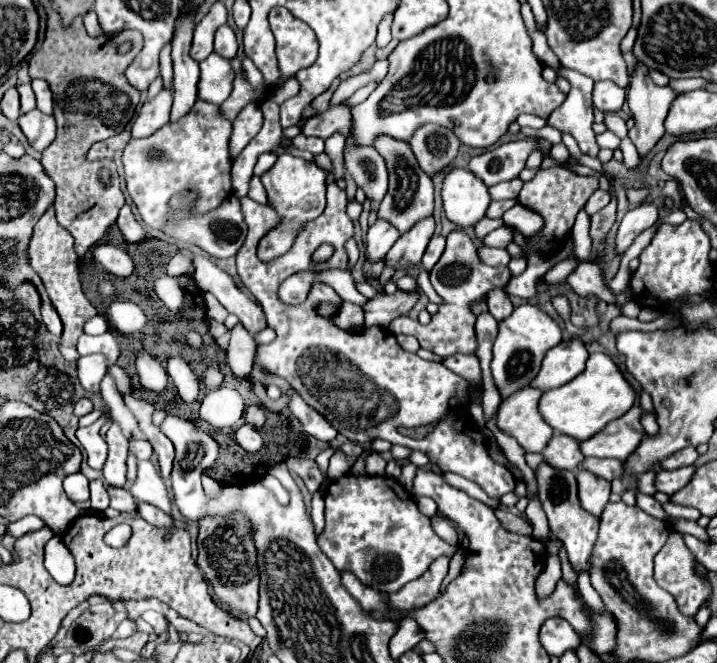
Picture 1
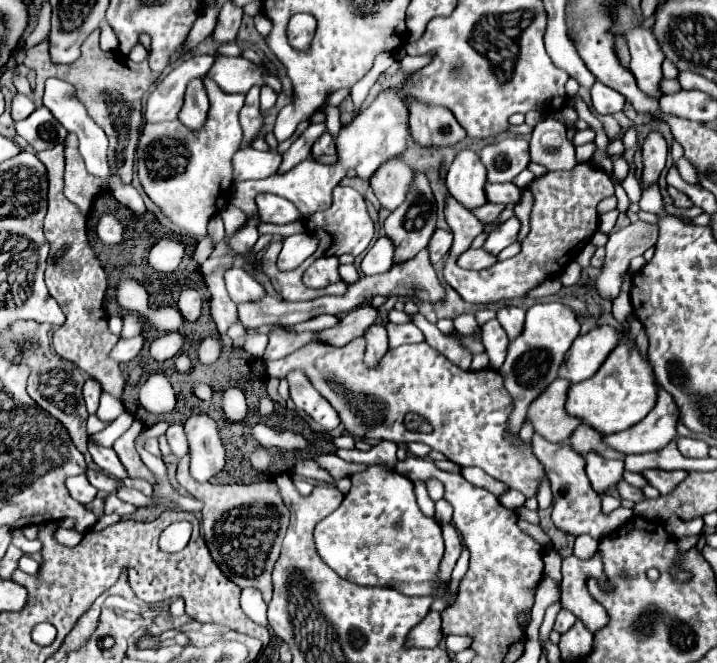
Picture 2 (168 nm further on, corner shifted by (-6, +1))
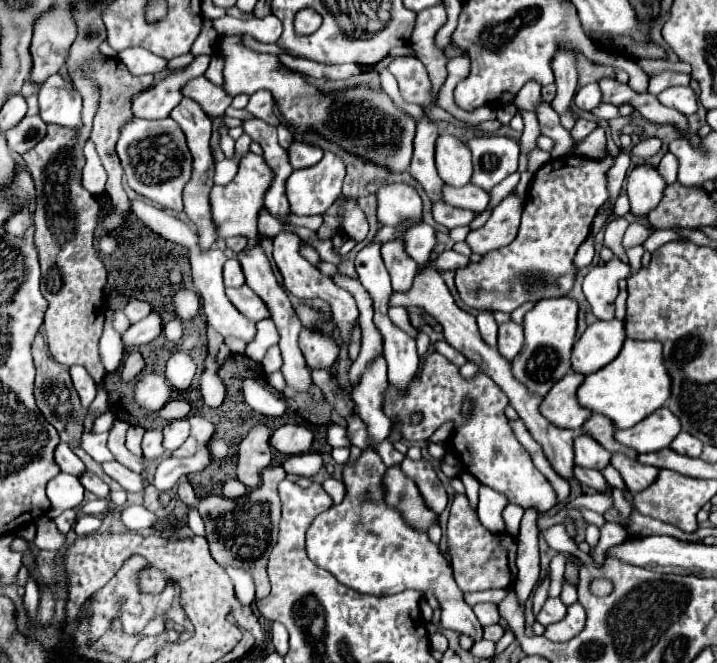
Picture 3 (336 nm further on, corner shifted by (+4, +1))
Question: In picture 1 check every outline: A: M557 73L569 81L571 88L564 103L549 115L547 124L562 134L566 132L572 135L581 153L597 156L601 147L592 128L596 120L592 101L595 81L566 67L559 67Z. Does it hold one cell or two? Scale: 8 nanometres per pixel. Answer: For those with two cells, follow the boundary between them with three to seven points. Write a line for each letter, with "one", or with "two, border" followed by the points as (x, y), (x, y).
A: one

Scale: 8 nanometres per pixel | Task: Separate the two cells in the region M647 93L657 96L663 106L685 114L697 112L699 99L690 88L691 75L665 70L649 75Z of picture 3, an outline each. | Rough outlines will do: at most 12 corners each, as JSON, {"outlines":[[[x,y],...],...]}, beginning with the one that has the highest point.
{"outlines":[[[665,70],[649,75],[647,93],[659,96],[689,86],[691,75]],[[673,86],[657,97],[663,106],[697,112],[699,99],[689,86]]]}

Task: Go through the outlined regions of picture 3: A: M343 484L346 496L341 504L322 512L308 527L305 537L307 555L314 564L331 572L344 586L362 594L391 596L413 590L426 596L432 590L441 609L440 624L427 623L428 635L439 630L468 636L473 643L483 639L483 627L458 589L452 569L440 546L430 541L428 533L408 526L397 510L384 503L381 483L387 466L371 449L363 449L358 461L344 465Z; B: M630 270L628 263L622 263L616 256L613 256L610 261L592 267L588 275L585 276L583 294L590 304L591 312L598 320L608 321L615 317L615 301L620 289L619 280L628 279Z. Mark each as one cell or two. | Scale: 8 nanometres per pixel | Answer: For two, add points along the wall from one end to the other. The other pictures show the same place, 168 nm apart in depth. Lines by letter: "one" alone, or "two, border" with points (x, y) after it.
A: one
B: one

